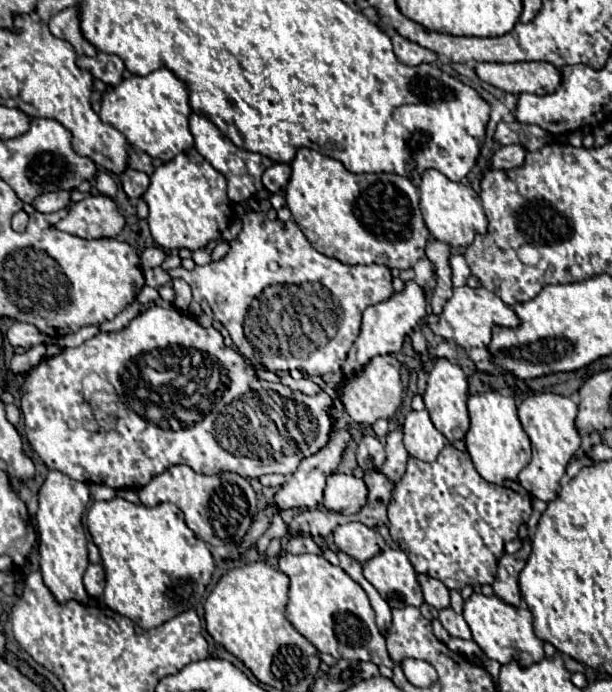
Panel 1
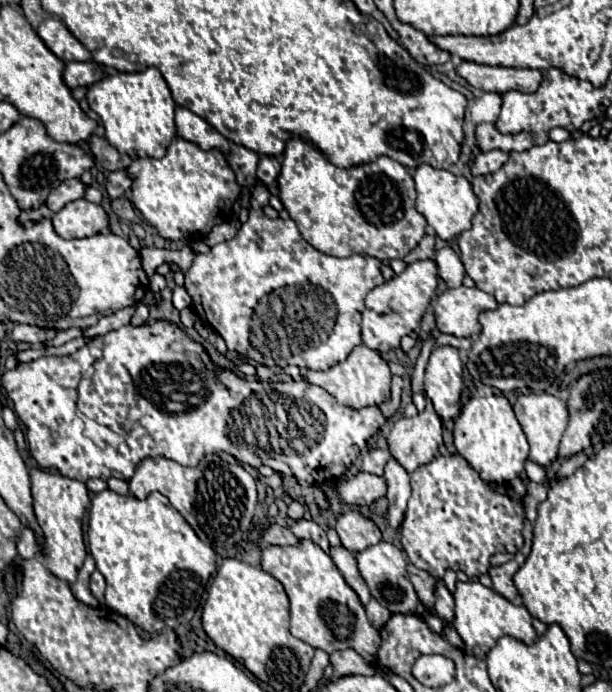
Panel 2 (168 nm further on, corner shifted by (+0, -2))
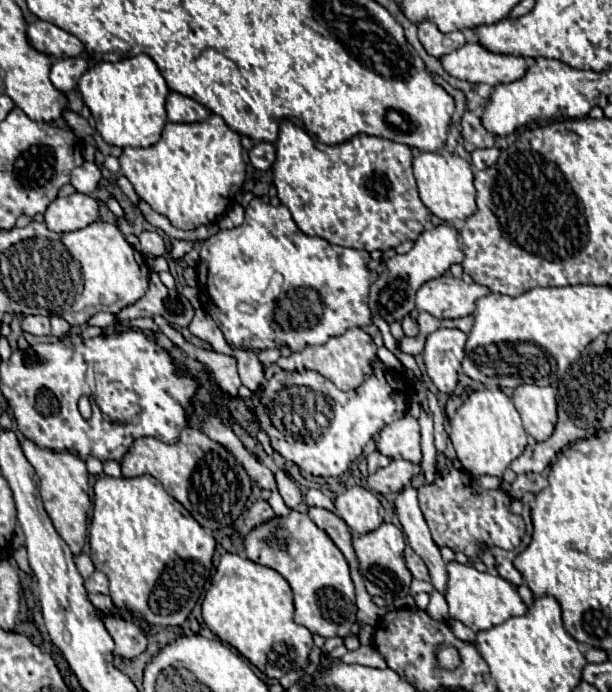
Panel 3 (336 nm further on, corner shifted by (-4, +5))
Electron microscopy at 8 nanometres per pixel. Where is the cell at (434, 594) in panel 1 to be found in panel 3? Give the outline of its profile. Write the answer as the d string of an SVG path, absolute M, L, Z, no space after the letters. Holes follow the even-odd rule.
M406 545L406 549L404 549L404 561L406 561L406 567L410 569L410 573L412 573L414 579L430 581L430 575L428 575L428 569L426 569L424 561L412 551L410 545Z

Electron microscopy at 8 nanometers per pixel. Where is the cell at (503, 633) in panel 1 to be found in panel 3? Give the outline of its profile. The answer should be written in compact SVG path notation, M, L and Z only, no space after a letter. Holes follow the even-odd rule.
M458 561L446 563L446 569L448 569L448 585L446 585L444 597L450 607L448 615L452 619L462 621L472 631L478 633L478 631L484 631L484 629L504 623L508 617L526 613L526 605L520 599L520 595L516 593L516 589L500 575L480 573L472 565L462 565Z

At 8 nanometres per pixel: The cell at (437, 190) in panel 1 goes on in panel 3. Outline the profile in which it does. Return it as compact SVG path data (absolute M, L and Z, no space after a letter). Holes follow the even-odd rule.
M420 153L414 159L414 179L418 183L418 193L422 203L442 221L464 221L476 213L476 189L472 165L460 155L442 155L442 153Z

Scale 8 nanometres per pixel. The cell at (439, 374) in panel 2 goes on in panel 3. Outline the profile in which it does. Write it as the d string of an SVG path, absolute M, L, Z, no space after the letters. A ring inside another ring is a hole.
M436 329L426 337L424 363L426 373L442 393L452 393L458 383L458 371L464 357L466 333L460 329Z

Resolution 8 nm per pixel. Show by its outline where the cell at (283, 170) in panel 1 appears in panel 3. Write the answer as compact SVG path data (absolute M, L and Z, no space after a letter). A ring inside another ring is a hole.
M256 143L250 151L248 151L248 155L250 155L250 163L256 167L256 169L270 169L272 167L272 163L274 163L274 159L276 159L276 149L274 149L274 145L272 143Z

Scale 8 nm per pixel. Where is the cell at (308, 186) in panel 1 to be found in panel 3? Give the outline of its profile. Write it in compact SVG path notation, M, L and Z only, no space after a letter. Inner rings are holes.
M288 119L280 123L278 139L274 145L276 161L272 165L272 173L278 199L290 209L296 225L306 235L322 237L328 243L336 243L340 247L366 249L370 253L394 249L406 239L414 241L426 229L430 211L418 197L416 181L412 175L412 149L408 145L384 141L382 137L372 135L354 135L344 143L324 145Z

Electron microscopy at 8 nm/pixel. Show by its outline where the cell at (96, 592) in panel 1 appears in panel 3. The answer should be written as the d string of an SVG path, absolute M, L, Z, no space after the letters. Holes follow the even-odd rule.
M94 571L92 577L86 579L88 593L104 593L108 595L108 577L102 571Z

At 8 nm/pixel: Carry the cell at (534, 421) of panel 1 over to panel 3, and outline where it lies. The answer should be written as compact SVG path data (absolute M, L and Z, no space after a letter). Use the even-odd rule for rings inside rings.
M520 385L512 393L512 401L522 417L524 429L536 441L546 441L556 427L556 389L538 385Z

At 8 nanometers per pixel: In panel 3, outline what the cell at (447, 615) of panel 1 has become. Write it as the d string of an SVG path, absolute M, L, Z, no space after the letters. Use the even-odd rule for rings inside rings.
M408 487L398 495L396 511L398 511L400 523L402 523L402 529L404 529L406 537L408 537L410 547L422 557L422 561L426 563L426 567L430 571L430 583L440 593L446 593L446 583L448 583L446 563L444 563L444 559L440 555L438 545L430 537L430 529L428 529L428 525L424 521L424 515L422 515L420 507L418 507L416 489Z

